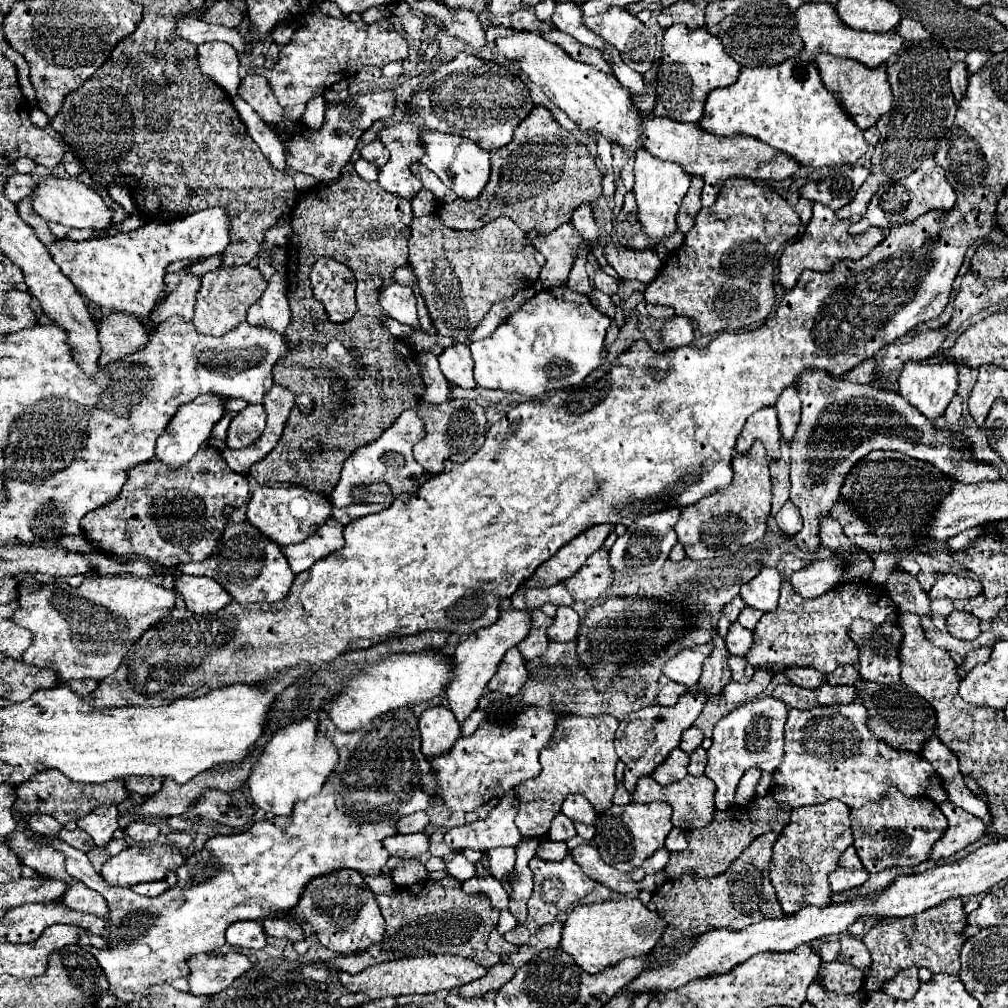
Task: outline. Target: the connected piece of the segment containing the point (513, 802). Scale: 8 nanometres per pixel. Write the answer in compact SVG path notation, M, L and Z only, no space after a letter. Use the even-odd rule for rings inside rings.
M508 795L490 811L488 819L450 829L444 835L444 843L452 849L474 849L482 853L504 845L516 847L522 839L522 835L518 835L518 827L514 825L516 813L518 799Z

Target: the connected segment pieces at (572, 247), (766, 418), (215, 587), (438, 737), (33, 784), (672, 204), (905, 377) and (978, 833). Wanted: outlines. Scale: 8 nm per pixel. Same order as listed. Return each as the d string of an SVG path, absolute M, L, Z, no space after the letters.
M568 223L548 233L532 229L526 233L526 241L546 257L542 273L536 281L536 291L544 291L544 287L566 285L576 249L582 245L582 239L576 235L574 227Z
M764 407L748 417L738 439L738 453L748 455L754 441L762 441L770 459L780 459L780 429L774 407Z
M182 575L176 589L182 593L186 607L194 613L216 613L232 601L230 595L210 577Z
M430 707L420 715L418 721L422 735L422 753L426 757L436 757L452 749L460 737L460 725L456 717L446 707Z
M48 769L48 771L40 771L38 775L32 775L32 779L14 787L14 793L16 793L16 801L14 801L16 811L24 815L46 813L52 815L62 825L68 821L78 821L80 817L88 815L92 809L100 805L120 805L124 799L128 799L128 795L124 795L124 781L114 779L100 785L82 785L64 779L64 775L60 775L60 771L56 769Z
M636 151L634 175L634 197L638 205L636 215L642 225L642 233L650 239L652 245L658 245L662 239L670 237L676 231L676 213L690 187L690 175L684 175L678 163L656 159L654 155L648 155L648 151Z
M908 361L898 379L898 393L932 423L946 411L952 397L956 395L956 389L958 389L958 367L954 363L942 365L928 361Z
M944 801L940 805L940 811L946 815L948 827L930 851L932 861L938 861L942 857L950 857L956 851L968 847L970 843L974 843L974 841L978 841L980 837L986 835L986 825L980 819L976 819L974 815L956 807L954 803Z

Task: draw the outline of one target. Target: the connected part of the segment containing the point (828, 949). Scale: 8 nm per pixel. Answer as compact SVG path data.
M826 941L820 947L812 947L812 951L820 957L822 963L830 963L830 961L836 961L836 955L840 951L840 945L838 945L838 941Z

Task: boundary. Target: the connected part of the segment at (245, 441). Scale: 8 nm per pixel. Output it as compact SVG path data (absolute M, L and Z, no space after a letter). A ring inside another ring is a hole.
M248 405L236 413L228 427L226 443L230 449L242 449L254 443L266 427L266 411L262 405Z

